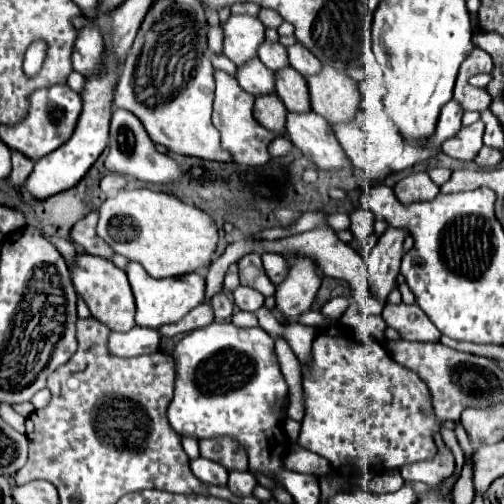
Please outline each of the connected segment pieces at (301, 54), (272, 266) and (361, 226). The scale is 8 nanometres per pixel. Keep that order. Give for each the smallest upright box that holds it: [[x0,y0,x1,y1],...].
[[286,43,320,75],[262,253,288,285],[350,209,374,241]]

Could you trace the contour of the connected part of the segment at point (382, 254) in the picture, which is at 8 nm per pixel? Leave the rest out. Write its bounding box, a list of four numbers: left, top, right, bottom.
[368,227,408,301]

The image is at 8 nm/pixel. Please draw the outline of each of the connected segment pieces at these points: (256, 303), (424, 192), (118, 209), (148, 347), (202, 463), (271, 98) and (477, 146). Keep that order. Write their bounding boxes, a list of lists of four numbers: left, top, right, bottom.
[[232,285,264,313],[394,173,440,203],[96,189,218,279],[108,327,160,357],[190,457,228,485],[254,93,286,133],[442,121,484,161]]

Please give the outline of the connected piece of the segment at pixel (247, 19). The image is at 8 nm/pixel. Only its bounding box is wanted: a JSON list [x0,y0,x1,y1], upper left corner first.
[222,15,264,65]

